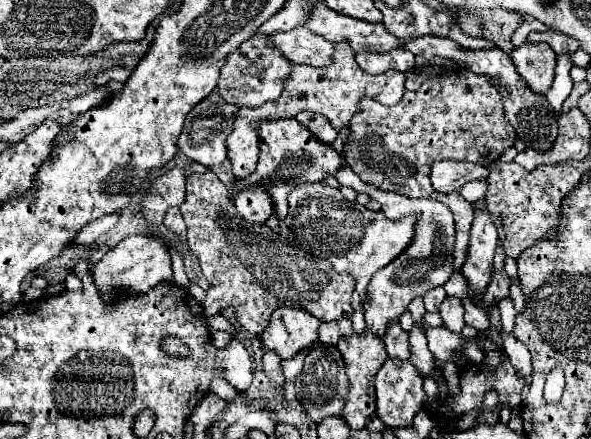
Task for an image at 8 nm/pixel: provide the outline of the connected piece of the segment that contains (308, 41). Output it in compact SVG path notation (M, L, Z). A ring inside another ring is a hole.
M301 26L289 32L273 34L277 48L285 52L285 56L293 64L307 64L313 68L327 68L335 54L335 44L313 34L309 28Z

